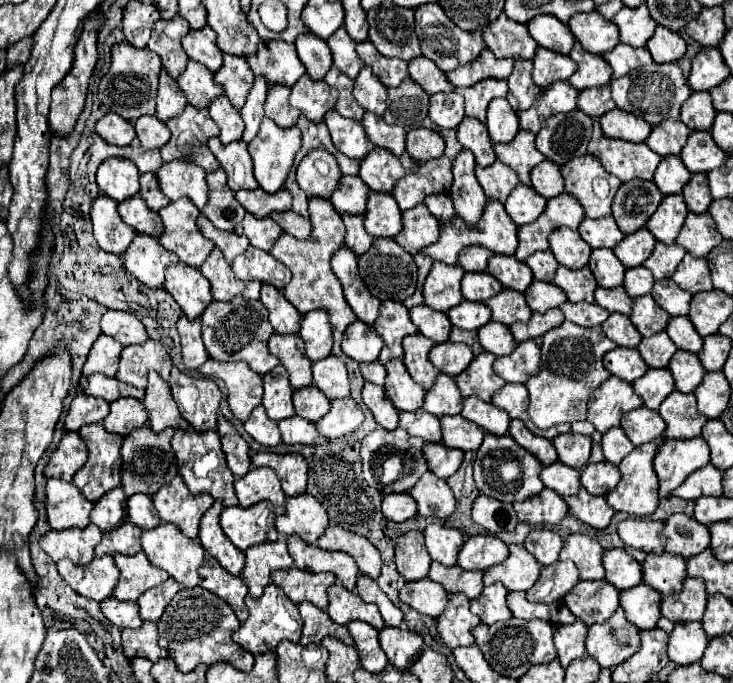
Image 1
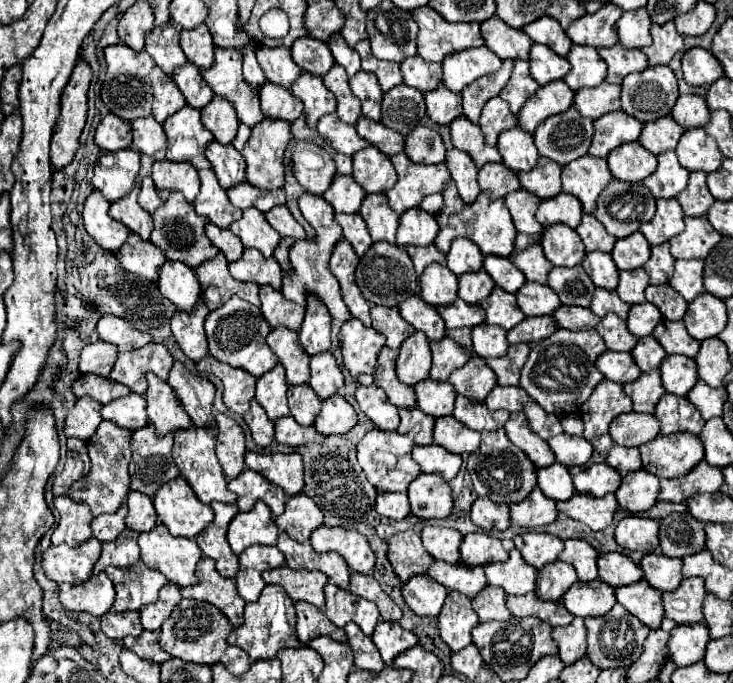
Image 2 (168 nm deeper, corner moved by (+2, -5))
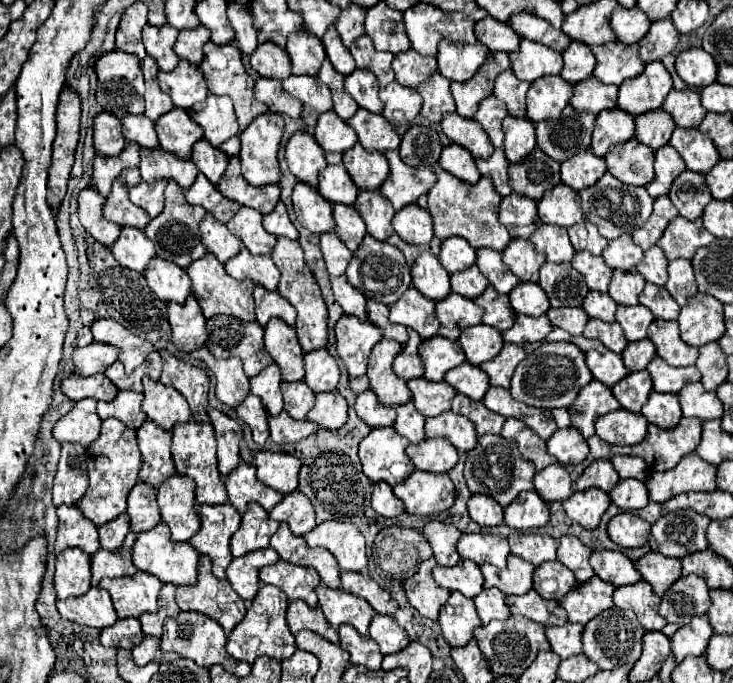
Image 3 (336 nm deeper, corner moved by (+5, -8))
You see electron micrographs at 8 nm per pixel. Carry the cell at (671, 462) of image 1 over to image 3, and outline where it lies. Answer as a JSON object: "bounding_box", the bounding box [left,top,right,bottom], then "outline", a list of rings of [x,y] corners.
{"bounding_box":[612,418,702,470],"outline":[[[682,418],[674,430],[662,430],[650,424],[644,442],[636,446],[612,446],[612,454],[640,456],[650,470],[672,470],[700,444],[700,424],[702,420],[692,418]]]}

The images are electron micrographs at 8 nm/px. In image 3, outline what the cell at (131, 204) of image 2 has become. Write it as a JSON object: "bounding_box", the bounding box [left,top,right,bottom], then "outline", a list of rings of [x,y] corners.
{"bounding_box":[104,168,150,230],"outline":[[[138,168],[124,170],[118,176],[118,180],[112,186],[110,196],[106,198],[106,206],[104,206],[106,220],[110,220],[118,226],[134,226],[134,228],[142,228],[142,230],[148,226],[150,216],[142,208],[134,206],[128,198],[128,190],[132,186],[136,186],[140,180],[142,178],[140,178]]]}

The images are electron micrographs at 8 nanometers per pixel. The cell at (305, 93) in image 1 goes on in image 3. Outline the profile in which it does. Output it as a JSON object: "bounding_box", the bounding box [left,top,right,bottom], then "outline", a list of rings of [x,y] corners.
{"bounding_box":[282,76,332,132],"outline":[[[290,76],[282,82],[282,86],[286,92],[290,92],[294,98],[298,98],[304,104],[302,120],[306,122],[308,132],[314,132],[318,116],[322,112],[332,110],[330,88],[322,84],[316,76]]]}

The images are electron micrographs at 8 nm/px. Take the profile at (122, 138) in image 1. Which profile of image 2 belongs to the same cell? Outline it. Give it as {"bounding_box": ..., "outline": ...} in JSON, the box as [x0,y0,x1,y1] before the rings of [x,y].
{"bounding_box":[95,113,133,151],"outline":[[[109,113],[101,119],[97,131],[95,131],[95,145],[105,151],[119,151],[127,149],[133,143],[131,135],[131,123],[123,121],[121,117]]]}

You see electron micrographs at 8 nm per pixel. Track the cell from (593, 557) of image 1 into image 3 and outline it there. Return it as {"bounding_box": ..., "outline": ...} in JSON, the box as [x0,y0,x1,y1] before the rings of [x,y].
{"bounding_box":[558,536,594,582],"outline":[[[562,536],[560,548],[558,548],[558,560],[568,566],[578,582],[586,582],[594,576],[594,570],[590,566],[590,554],[592,550],[584,546],[576,536]]]}

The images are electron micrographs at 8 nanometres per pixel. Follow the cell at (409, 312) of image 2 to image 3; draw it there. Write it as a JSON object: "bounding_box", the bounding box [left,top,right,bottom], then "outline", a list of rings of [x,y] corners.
{"bounding_box":[390,288,440,340],"outline":[[[408,288],[404,296],[390,306],[390,320],[414,328],[424,340],[434,338],[440,328],[434,314],[434,302],[424,298],[416,288]]]}

